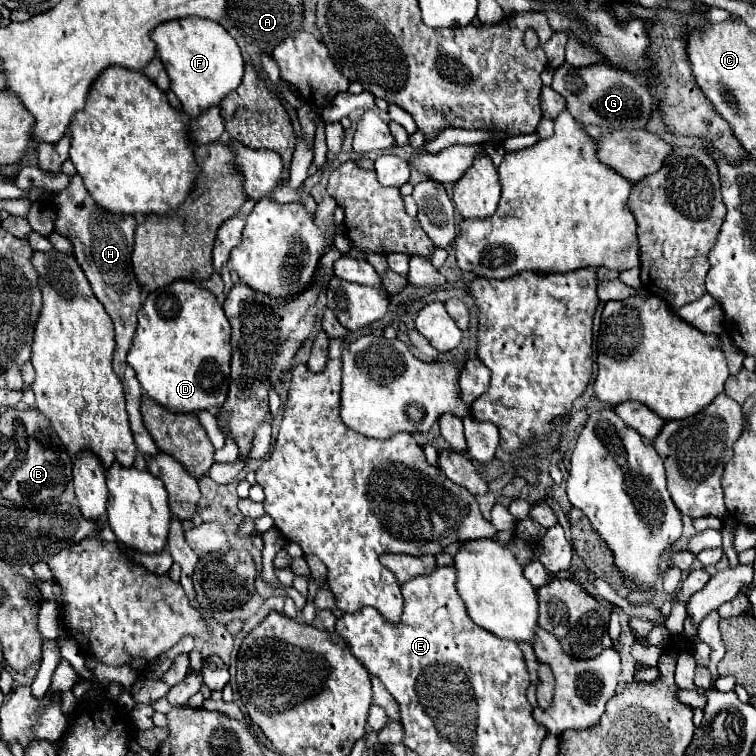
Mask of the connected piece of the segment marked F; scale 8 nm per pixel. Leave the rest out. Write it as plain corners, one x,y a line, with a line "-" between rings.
199,16
163,22
151,30
151,40
157,44
157,54
171,78
171,90
191,118
211,106
219,106
227,94
239,88
243,78
241,50
219,22

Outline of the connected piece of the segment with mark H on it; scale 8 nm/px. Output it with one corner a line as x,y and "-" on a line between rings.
73,176
67,190
53,194
51,202
55,204
57,210
57,232
67,236
73,246
75,246
75,258
79,262
79,266
83,268
85,276
91,282
91,288
95,292
95,296
99,298
99,302
105,306
107,314
111,316
113,324
115,324
115,360
113,360
113,370
115,374
121,378
123,386
125,386
125,398
127,398
127,412
129,412
129,426
135,438
135,444
139,448
141,454
157,454
157,446
153,442
153,438
149,436
145,424
143,424
143,416
141,416
141,386
139,380
133,372
133,368
127,364
127,352
137,328
137,312
141,308
141,286
131,270
131,252
133,252
133,234
137,228
137,220
133,216
119,216
113,212
103,210
101,206
97,206
93,202
93,198
89,196
89,192
85,190
81,176

